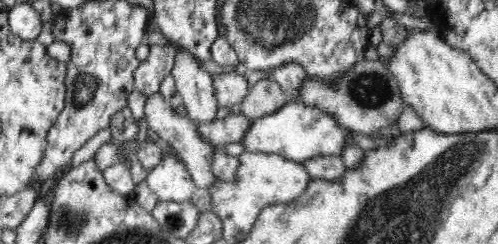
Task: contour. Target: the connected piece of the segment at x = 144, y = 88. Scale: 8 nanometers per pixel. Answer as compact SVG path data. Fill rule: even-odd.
M151 45L149 56L133 71L135 89L146 96L157 93L160 91L163 78L171 73L173 65L175 65L175 51L171 51L171 47Z

